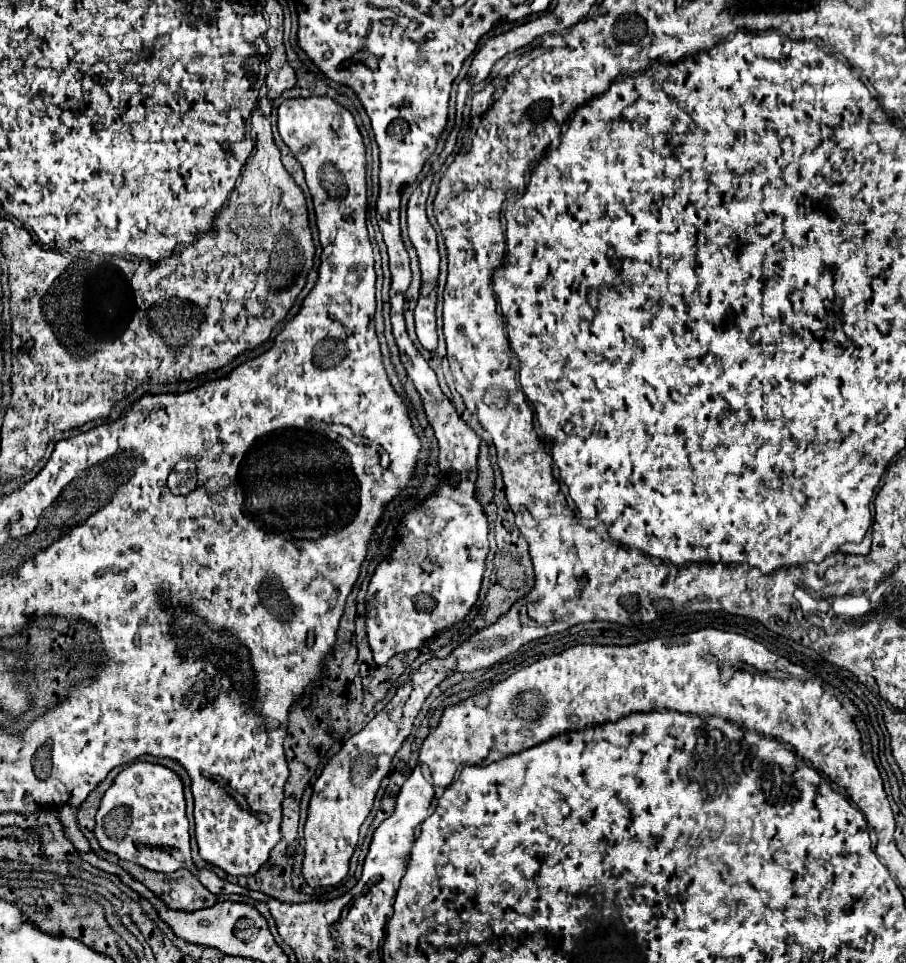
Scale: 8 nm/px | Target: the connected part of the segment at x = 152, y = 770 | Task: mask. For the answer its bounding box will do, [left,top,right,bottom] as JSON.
[94,762,190,872]

